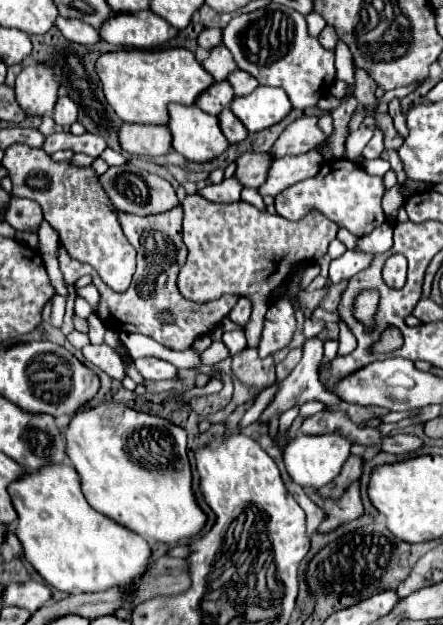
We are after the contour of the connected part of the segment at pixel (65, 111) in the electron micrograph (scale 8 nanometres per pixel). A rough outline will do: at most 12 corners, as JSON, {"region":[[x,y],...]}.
{"region":[[67,96],[55,104],[53,120],[59,126],[77,122],[75,102]]}

